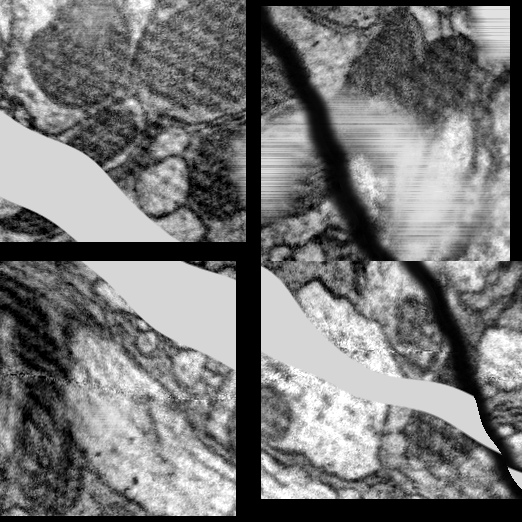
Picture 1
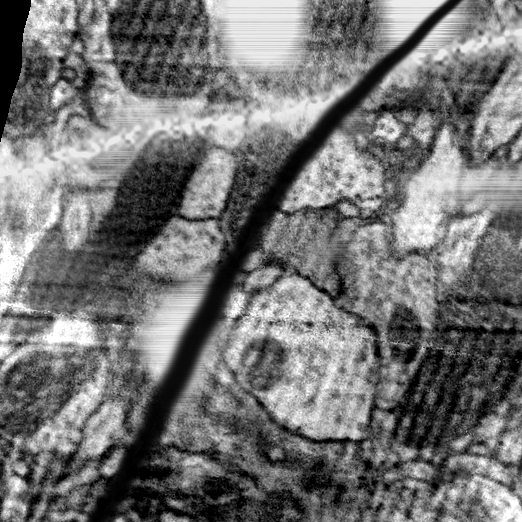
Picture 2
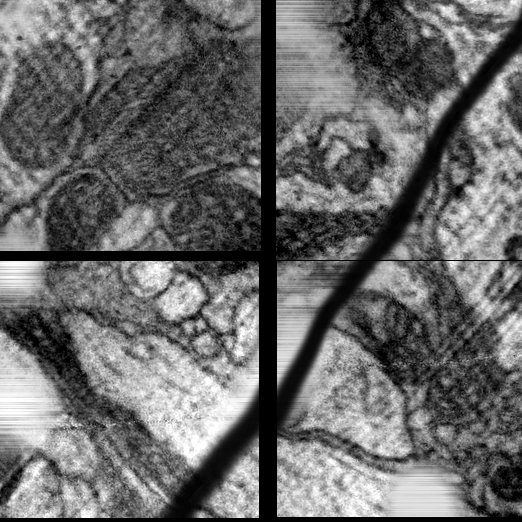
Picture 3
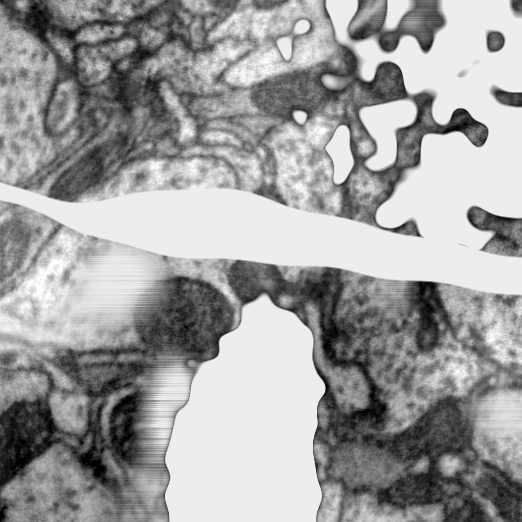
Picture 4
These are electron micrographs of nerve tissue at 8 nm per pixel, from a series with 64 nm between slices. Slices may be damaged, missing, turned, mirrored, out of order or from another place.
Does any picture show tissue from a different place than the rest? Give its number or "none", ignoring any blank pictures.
4

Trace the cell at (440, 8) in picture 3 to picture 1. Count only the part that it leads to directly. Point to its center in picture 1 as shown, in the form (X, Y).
(462, 20)

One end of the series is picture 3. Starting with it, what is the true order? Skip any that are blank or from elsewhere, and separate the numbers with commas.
3, 1, 2

